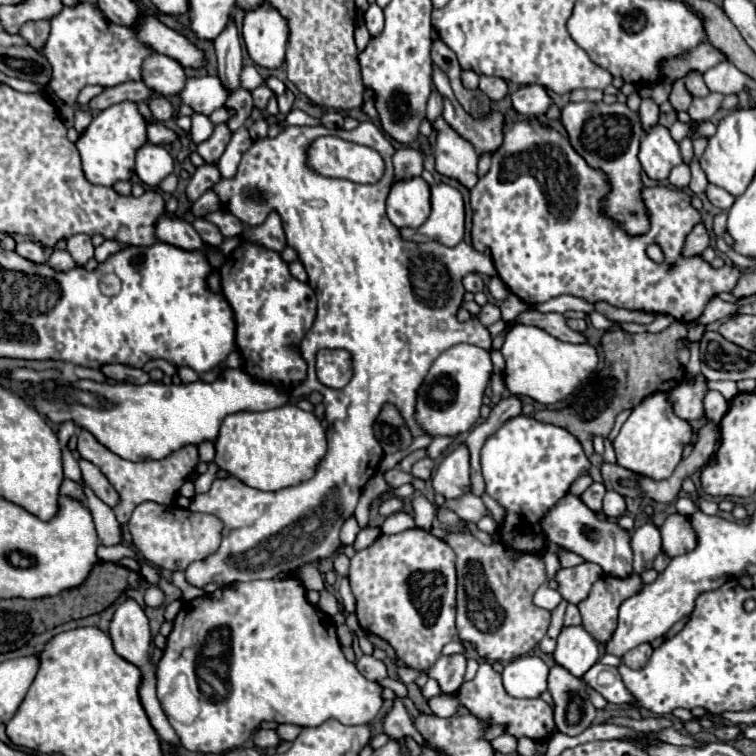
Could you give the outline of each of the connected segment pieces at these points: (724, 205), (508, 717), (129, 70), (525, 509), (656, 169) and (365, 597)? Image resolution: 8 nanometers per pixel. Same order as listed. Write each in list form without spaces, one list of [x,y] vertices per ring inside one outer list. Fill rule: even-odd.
[[[708,184],[706,196],[708,196],[708,200],[710,200],[714,206],[718,206],[718,208],[722,208],[722,210],[728,210],[728,208],[734,204],[734,196],[728,194],[726,190],[714,186],[714,184]]]
[[[482,662],[474,680],[464,682],[454,696],[438,696],[438,698],[432,698],[428,704],[430,704],[430,710],[442,718],[452,716],[456,712],[456,708],[462,704],[472,714],[476,714],[478,718],[482,718],[490,724],[508,724],[508,734],[512,734],[516,738],[528,736],[538,742],[538,740],[546,740],[554,730],[552,708],[542,698],[534,698],[534,700],[510,698],[502,686],[502,676],[498,672],[494,672],[494,668],[488,662]]]
[[[80,2],[76,8],[64,8],[50,22],[50,38],[42,54],[52,64],[50,88],[64,100],[76,102],[78,92],[86,84],[116,86],[128,80],[140,80],[142,60],[152,50],[140,44],[128,26],[112,24],[94,4]]]
[[[518,414],[486,438],[480,450],[480,464],[486,494],[492,496],[506,512],[500,530],[500,542],[504,548],[508,552],[542,556],[546,552],[546,536],[540,528],[540,520],[570,492],[576,478],[590,472],[590,460],[586,458],[580,440],[560,426]]]
[[[656,124],[644,134],[640,144],[640,162],[644,172],[656,182],[664,182],[670,170],[682,164],[678,142],[670,136],[666,126]]]
[[[410,528],[400,534],[380,534],[378,540],[356,552],[350,560],[350,588],[356,598],[356,616],[362,626],[362,630],[372,632],[386,640],[398,654],[398,658],[420,672],[420,676],[415,680],[418,686],[424,686],[428,681],[426,670],[434,666],[434,662],[442,656],[442,648],[454,640],[456,636],[456,568],[454,568],[454,552],[450,546],[436,538],[434,534],[420,530],[420,528]]]

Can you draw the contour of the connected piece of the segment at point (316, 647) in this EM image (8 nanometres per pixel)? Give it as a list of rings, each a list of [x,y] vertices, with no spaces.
[[[288,576],[286,580],[252,580],[252,582],[232,582],[232,584],[226,584],[226,586],[218,586],[212,594],[204,594],[200,598],[194,598],[190,602],[184,602],[184,606],[180,608],[178,616],[174,618],[174,628],[168,636],[168,642],[166,642],[166,648],[164,648],[164,654],[160,658],[160,662],[156,664],[156,686],[158,686],[158,698],[164,698],[168,692],[170,692],[170,686],[172,686],[172,680],[178,676],[178,674],[184,674],[186,678],[190,678],[190,682],[198,682],[200,678],[200,716],[192,722],[192,724],[180,724],[176,722],[174,718],[170,718],[170,724],[172,728],[176,730],[182,746],[186,750],[196,750],[196,752],[202,752],[202,754],[224,754],[228,750],[234,750],[234,748],[240,748],[248,742],[248,738],[252,736],[252,732],[260,726],[262,720],[274,720],[278,724],[296,724],[296,726],[320,726],[322,722],[326,722],[328,718],[334,718],[346,726],[360,726],[360,724],[370,724],[374,720],[374,716],[378,714],[380,706],[382,706],[382,686],[376,684],[376,682],[370,682],[366,680],[358,668],[348,662],[344,658],[344,652],[340,648],[340,642],[338,642],[338,636],[336,636],[336,626],[332,624],[330,616],[324,614],[318,606],[312,606],[308,600],[306,600],[306,588],[302,584],[300,578],[296,576]]]

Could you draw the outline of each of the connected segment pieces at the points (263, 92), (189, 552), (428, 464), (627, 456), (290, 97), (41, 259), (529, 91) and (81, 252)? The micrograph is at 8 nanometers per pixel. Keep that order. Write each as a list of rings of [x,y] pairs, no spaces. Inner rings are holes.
[[[260,86],[260,88],[252,90],[254,106],[256,106],[256,108],[260,108],[260,110],[264,110],[264,108],[266,108],[266,104],[268,104],[268,100],[270,100],[272,96],[274,96],[274,94],[272,94],[272,90],[270,90],[268,86]]]
[[[142,502],[134,508],[128,530],[132,534],[134,548],[144,560],[166,570],[186,570],[190,562],[202,560],[218,550],[222,522],[212,514],[194,514],[180,506]]]
[[[422,458],[422,460],[418,460],[418,462],[412,466],[412,476],[422,478],[422,480],[428,480],[430,474],[432,474],[432,468],[434,468],[434,460]]]
[[[656,392],[644,398],[638,406],[634,406],[628,420],[622,424],[620,434],[614,440],[618,464],[642,476],[664,480],[674,472],[674,468],[682,460],[684,446],[692,440],[692,434],[694,432],[690,422],[676,416],[670,396],[666,392]]]
[[[289,89],[278,97],[279,113],[288,114],[292,110],[292,106],[295,100],[295,95]]]
[[[24,240],[24,242],[18,242],[16,244],[16,252],[30,260],[30,262],[36,262],[36,264],[44,264],[46,262],[46,252],[42,246],[38,246],[36,242],[30,242],[30,240]]]
[[[532,84],[532,86],[522,86],[520,90],[516,90],[512,94],[512,106],[520,112],[520,114],[528,114],[528,116],[540,116],[546,114],[546,110],[552,106],[552,98],[548,96],[548,90],[540,84]]]
[[[74,234],[72,238],[68,238],[68,252],[78,266],[84,266],[94,256],[94,246],[90,242],[90,236]]]

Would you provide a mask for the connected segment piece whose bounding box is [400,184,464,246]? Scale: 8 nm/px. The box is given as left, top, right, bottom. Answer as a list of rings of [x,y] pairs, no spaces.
[[[432,186],[432,214],[420,228],[400,228],[402,238],[412,242],[436,240],[444,246],[456,246],[464,238],[464,200],[462,194],[448,186]]]

